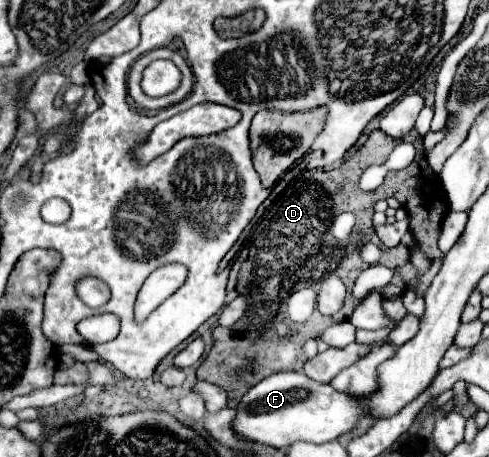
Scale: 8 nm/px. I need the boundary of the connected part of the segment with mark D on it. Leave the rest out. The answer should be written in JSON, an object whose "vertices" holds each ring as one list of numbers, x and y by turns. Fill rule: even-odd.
{"vertices":[[375,130,373,132,371,132,371,136,369,136,369,140,367,140,355,153,355,156,353,156,353,158,349,158,347,160,344,160,343,158,343,163,341,164,341,166,337,169,331,170,329,172,325,172,325,170,305,170,305,168,301,168,301,162,297,162,297,164,295,164,295,166,293,166,293,168,291,168,291,170,289,170,289,172,287,172,287,174,285,174,285,176,283,176,283,178,281,178,281,180,279,180,279,182,277,182,277,186,275,186,275,188,273,188,273,192,271,192,271,194,269,194,269,198,267,198,267,200,265,200,265,202,263,202,263,210,265,210,265,212,263,212,263,218,261,218,261,222,257,222,257,226,255,226,255,230,253,230,253,234,251,234,251,240,249,240,249,242,251,242,251,248,249,248,249,258,247,258,247,262,245,262,245,264,243,264,243,268,241,268,241,274,239,274,239,282,237,282,237,292,239,292,239,294,245,294,245,296,247,296,247,300,249,300,249,312,245,312,245,316,243,316,243,318,241,318,241,320,239,320,239,322,237,322,237,324,233,324,233,326,231,326,231,328,217,328,217,330,213,330,213,338,215,338,215,344,213,344,213,350,211,350,211,354,209,354,209,358,207,358,207,360,203,360,203,362,201,362,201,366,199,366,199,368,197,368,197,378,199,378,199,380,207,380,207,382,211,382,211,384,215,384,215,386,221,386,221,388,223,388,223,390,227,390,227,378,233,378,233,376,223,376,223,374,233,374,233,370,235,370,235,368,237,368,237,366,241,366,241,364,243,364,243,362,245,362,245,360,249,360,249,358,257,358,257,356,263,356,263,352,265,352,265,346,267,346,267,344,265,344,265,336,267,336,267,332,271,332,271,330,273,330,273,324,275,324,275,322,273,322,273,320,279,320,279,316,281,316,281,306,283,306,283,302,285,302,285,300,287,300,287,298,289,298,289,294,291,294,291,292,293,292,293,290,299,290,299,288,307,288,307,286,319,286,319,282,321,282,321,280,323,280,323,278,325,278,325,276,327,276,327,274,337,274,337,276,339,276,339,278,341,278,341,280,343,280,343,282,345,282,345,286,347,286,347,292,349,292,349,294,347,294,347,298,349,298,349,304,345,304,345,306,343,306,343,310,341,310,341,312,339,312,339,314,335,314,335,316,333,316,333,320,335,320,335,322,341,322,341,320,347,320,347,318,349,318,349,316,351,316,351,312,353,312,353,308,355,308,355,306,357,306,357,300,355,300,355,298,353,298,353,296,351,296,351,288,353,288,353,284,355,284,355,278,357,278,357,274,359,274,359,272,361,272,361,270,363,270,363,268,365,268,365,264,363,264,363,260,361,260,361,258,359,258,359,254,357,254,357,252,355,252,355,250,349,250,349,248,347,248,347,246,337,246,337,244,335,244,335,238,333,238,333,236,331,236,331,232,329,232,329,228,331,228,331,222,333,222,333,217,335,215,339,215,343,212,355,212,355,214,373,214,373,204,375,206,375,204,377,203,378,200,382,200,381,196,383,196,383,198,389,198,389,196,397,196,397,198,401,198,401,194,397,194,397,190,403,190,403,188,407,188,407,186,405,186,405,184,403,184,403,182,405,182,405,178,409,178,409,172,407,172,407,170,413,170,413,172,417,172,417,170,421,170,421,168,415,168,415,166,413,166,413,164,411,164,411,166,409,166,409,168,403,169,403,170,399,170,399,171,390,171,387,173,387,178,385,176,384,180,385,182,383,182,383,184,381,184,378,188,376,188,375,192,372,191,364,191,363,190,359,190,359,176,361,178,364,170,367,168,367,166,373,166,373,165,382,165,383,162,386,162,389,154,391,154,391,150,393,150,393,148,395,148,395,146,397,146,397,142,401,142,401,140,395,140,395,138,391,138,391,136,387,136,387,134,385,134,385,132,381,132,381,130],[325,174,327,174,327,178,329,179,329,181,334,181,335,182,335,197,333,198,333,182,331,182,331,186,329,186,329,182,325,182],[361,204,363,204,363,206,367,206,367,212,363,212,363,210,361,210],[229,354,237,354,237,356,243,356,243,358,241,358,241,360,239,360,239,358,237,358,237,360,231,360,231,358,227,358,227,356,229,356]]}

